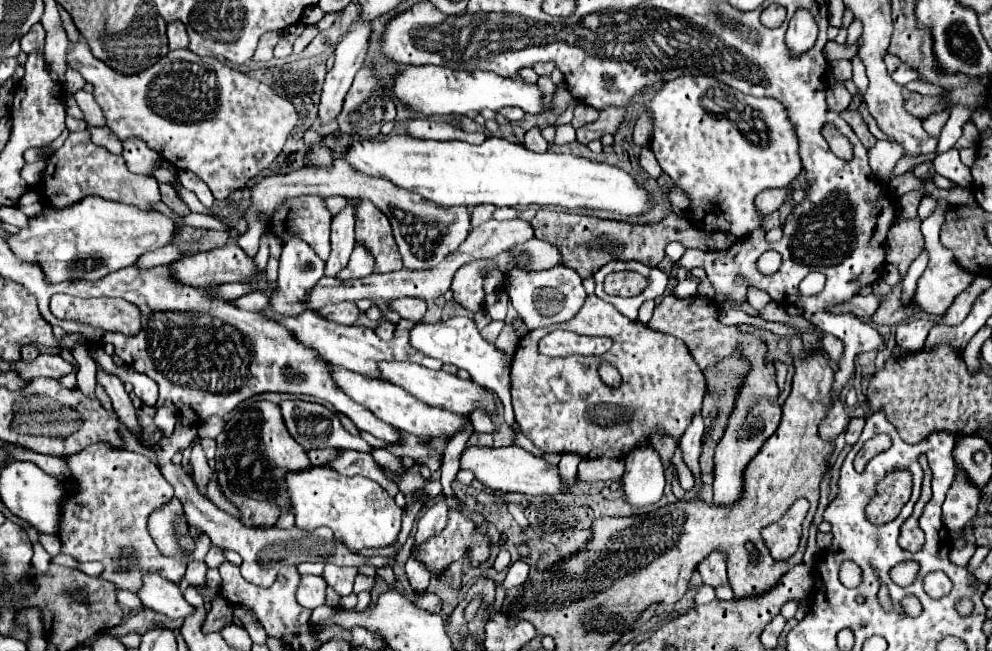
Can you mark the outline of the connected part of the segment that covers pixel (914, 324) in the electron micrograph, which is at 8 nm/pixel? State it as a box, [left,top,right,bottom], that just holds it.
[896,319,932,351]

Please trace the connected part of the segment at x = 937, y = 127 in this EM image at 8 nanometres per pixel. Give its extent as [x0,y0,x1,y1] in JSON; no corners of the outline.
[922,111,948,137]

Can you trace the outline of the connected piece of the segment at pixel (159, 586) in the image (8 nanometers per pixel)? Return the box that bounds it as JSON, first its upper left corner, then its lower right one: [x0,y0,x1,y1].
[138,573,194,619]

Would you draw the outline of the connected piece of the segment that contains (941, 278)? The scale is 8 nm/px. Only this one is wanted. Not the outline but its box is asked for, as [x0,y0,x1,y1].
[914,201,974,317]

